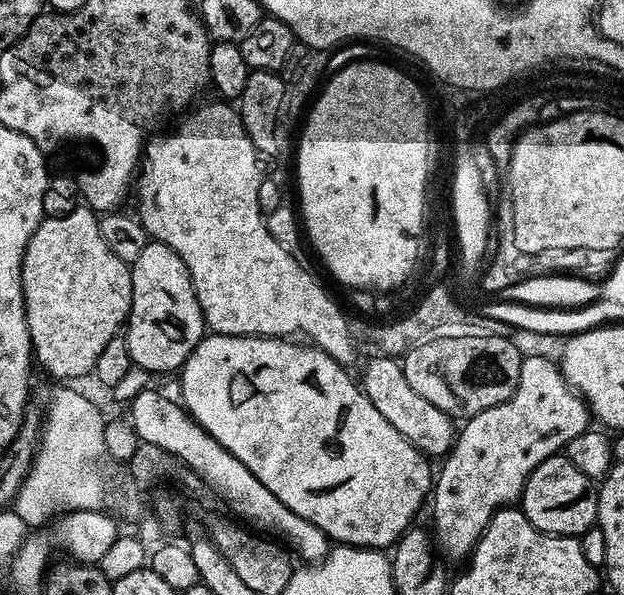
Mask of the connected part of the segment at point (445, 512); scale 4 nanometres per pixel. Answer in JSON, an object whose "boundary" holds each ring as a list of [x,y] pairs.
{"boundary":[[[542,354],[523,357],[520,380],[516,392],[504,404],[496,408],[484,408],[476,416],[461,423],[460,433],[455,437],[449,454],[441,459],[442,471],[437,471],[432,482],[432,506],[434,502],[434,526],[432,534],[436,546],[443,555],[450,558],[469,559],[474,546],[492,520],[495,510],[510,508],[521,499],[528,476],[544,460],[565,451],[572,439],[580,436],[591,425],[592,415],[586,399],[566,383],[559,363]]]}

